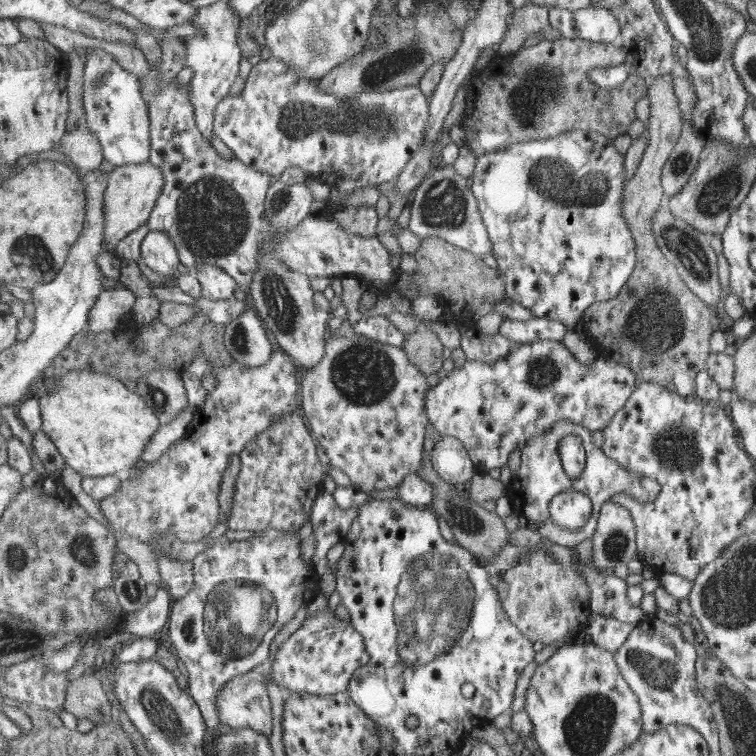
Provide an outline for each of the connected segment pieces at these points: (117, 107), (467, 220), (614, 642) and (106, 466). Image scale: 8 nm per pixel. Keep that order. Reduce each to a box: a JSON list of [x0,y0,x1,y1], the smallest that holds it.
[[80,50,152,167],[407,165,494,256],[585,613,635,652],[39,369,161,477]]

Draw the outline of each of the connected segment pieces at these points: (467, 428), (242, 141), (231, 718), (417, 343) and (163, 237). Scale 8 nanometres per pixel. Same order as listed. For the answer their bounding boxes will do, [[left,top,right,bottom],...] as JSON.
[[426,341,637,471],[214,57,431,198],[218,668,273,738],[403,326,443,375],[141,230,182,278]]

